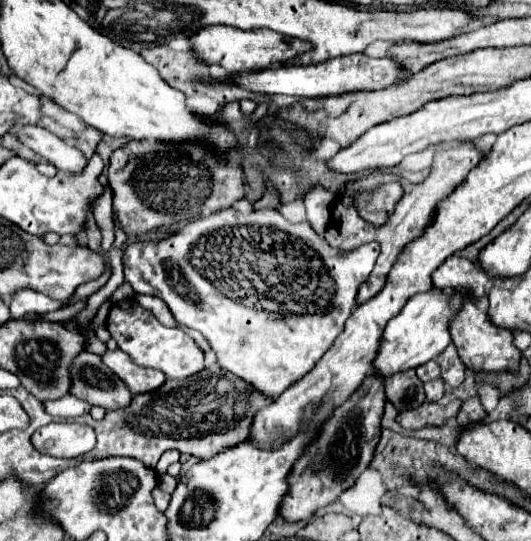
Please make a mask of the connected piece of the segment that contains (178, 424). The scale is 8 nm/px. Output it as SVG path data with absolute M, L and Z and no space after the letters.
M220 365L202 369L186 379L168 379L156 391L134 395L128 407L106 411L102 421L86 415L86 423L94 427L98 437L96 447L90 451L90 461L124 455L156 467L160 455L168 449L210 459L218 451L246 441L254 413L272 401L272 397L260 393L234 373L224 371Z

